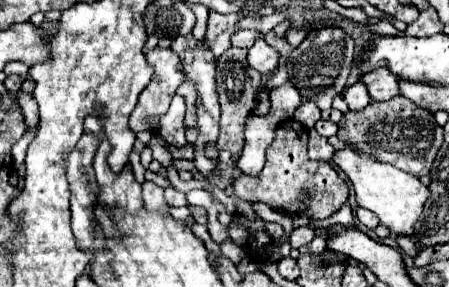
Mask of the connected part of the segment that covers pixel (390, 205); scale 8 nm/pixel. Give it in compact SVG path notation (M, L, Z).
M346 147L334 153L334 163L348 175L350 183L354 185L356 203L364 209L370 209L378 215L380 223L390 229L394 237L400 235L414 235L414 223L418 221L422 207L430 195L428 187L424 187L418 177L408 175L392 165L372 161L368 155L360 155L354 149Z

